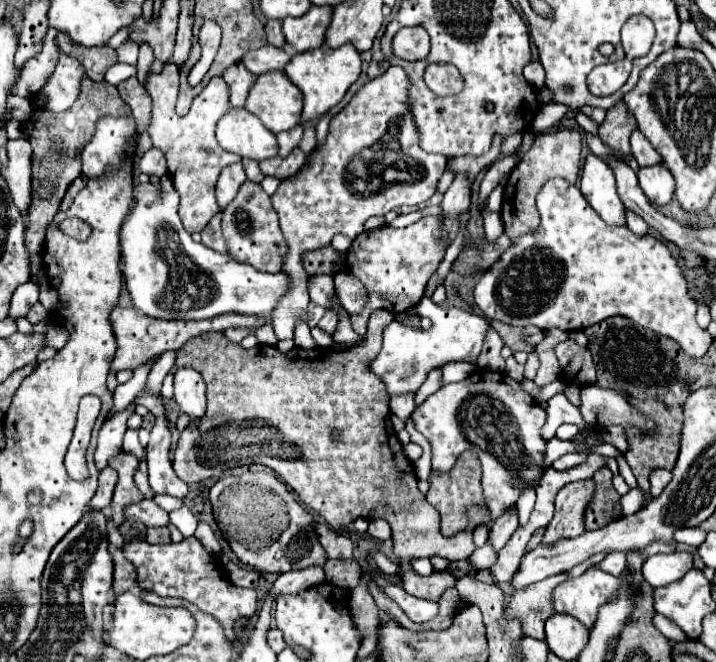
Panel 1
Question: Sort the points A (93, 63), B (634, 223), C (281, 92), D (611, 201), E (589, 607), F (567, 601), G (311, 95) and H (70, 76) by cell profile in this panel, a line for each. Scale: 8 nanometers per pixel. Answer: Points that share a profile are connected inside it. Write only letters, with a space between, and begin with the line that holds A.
A
B
C
D
E F
G
H

